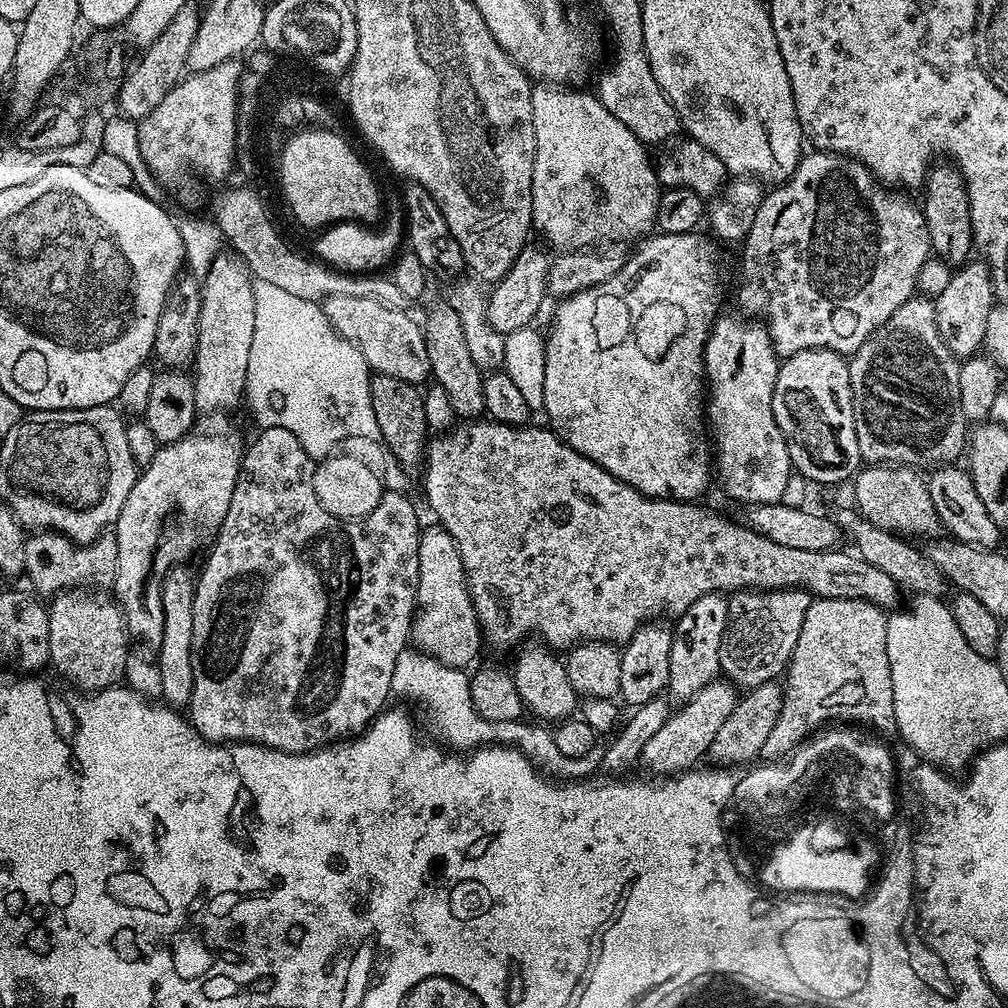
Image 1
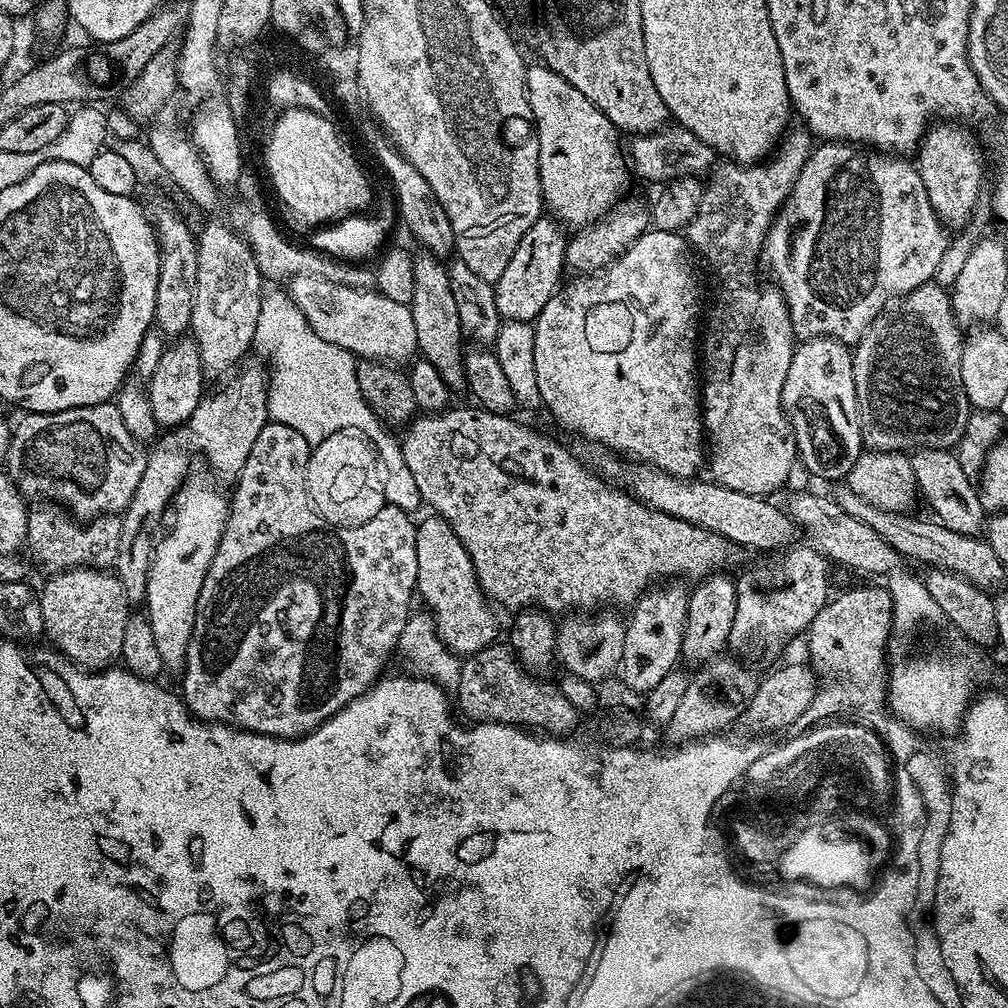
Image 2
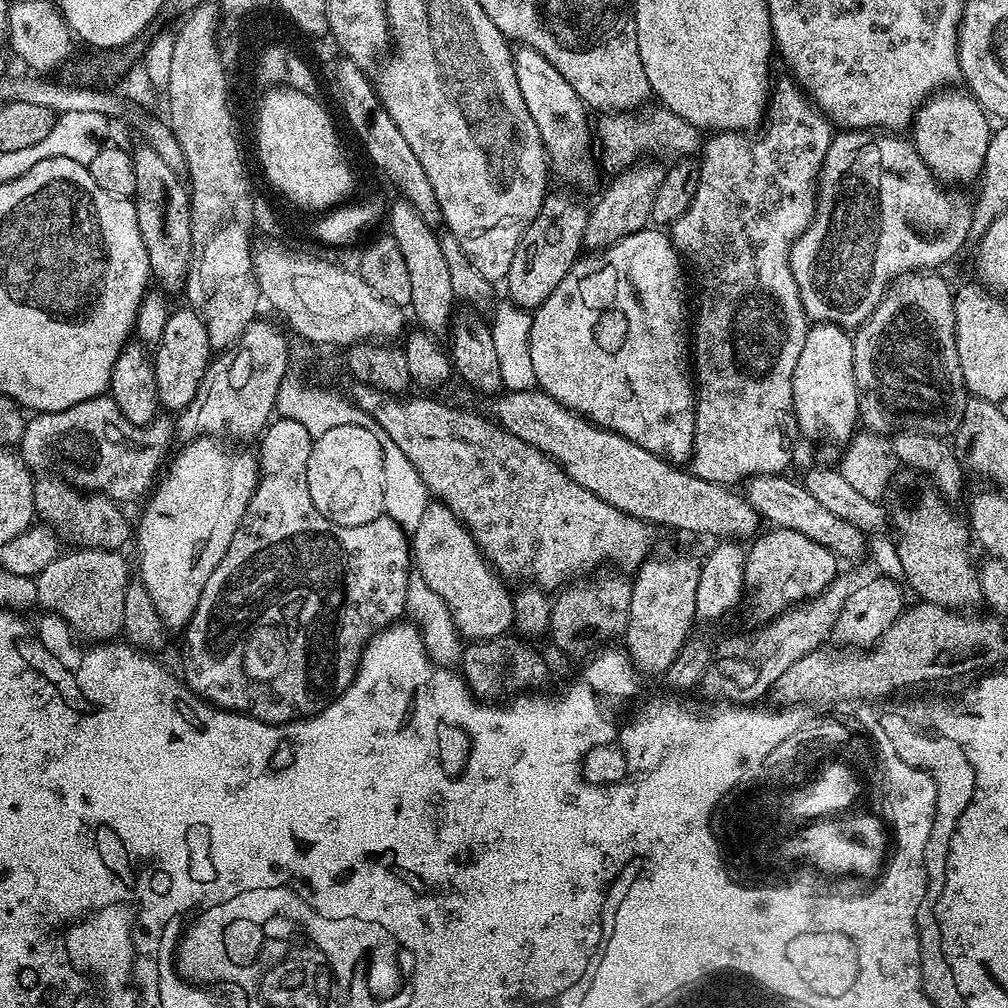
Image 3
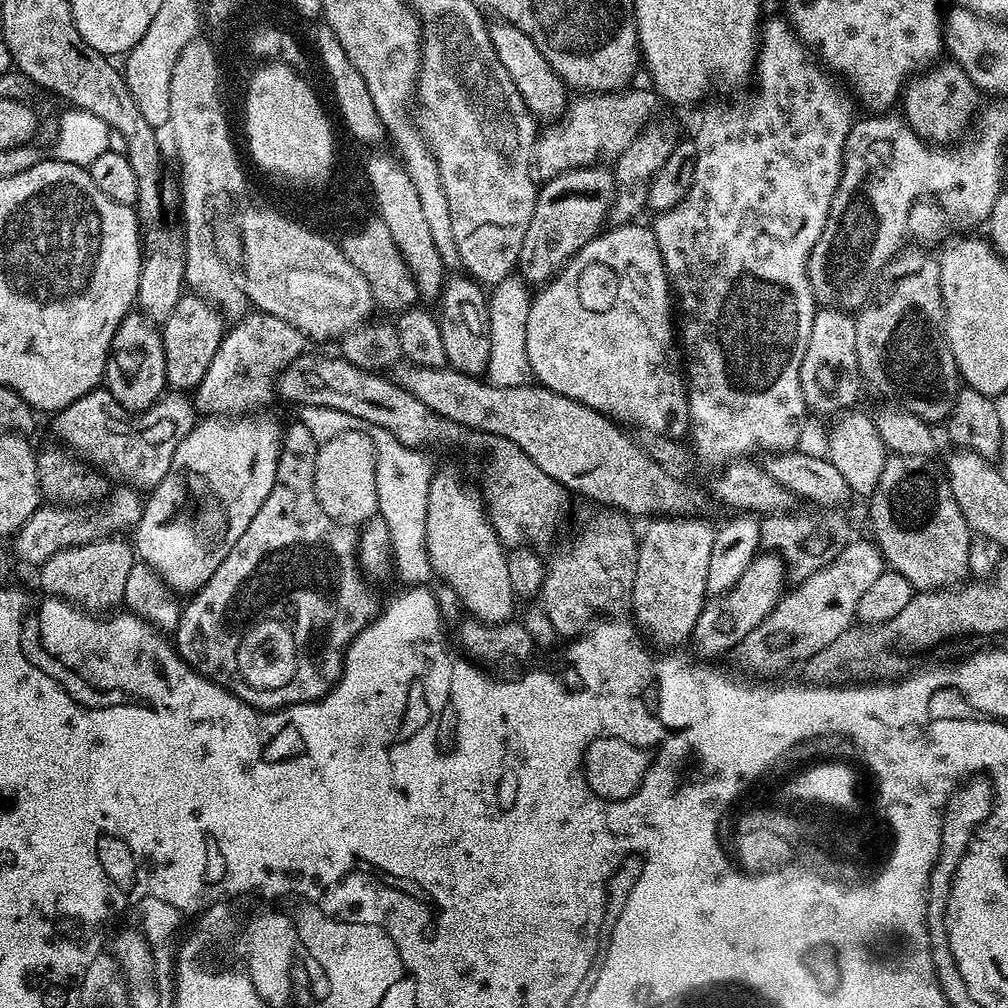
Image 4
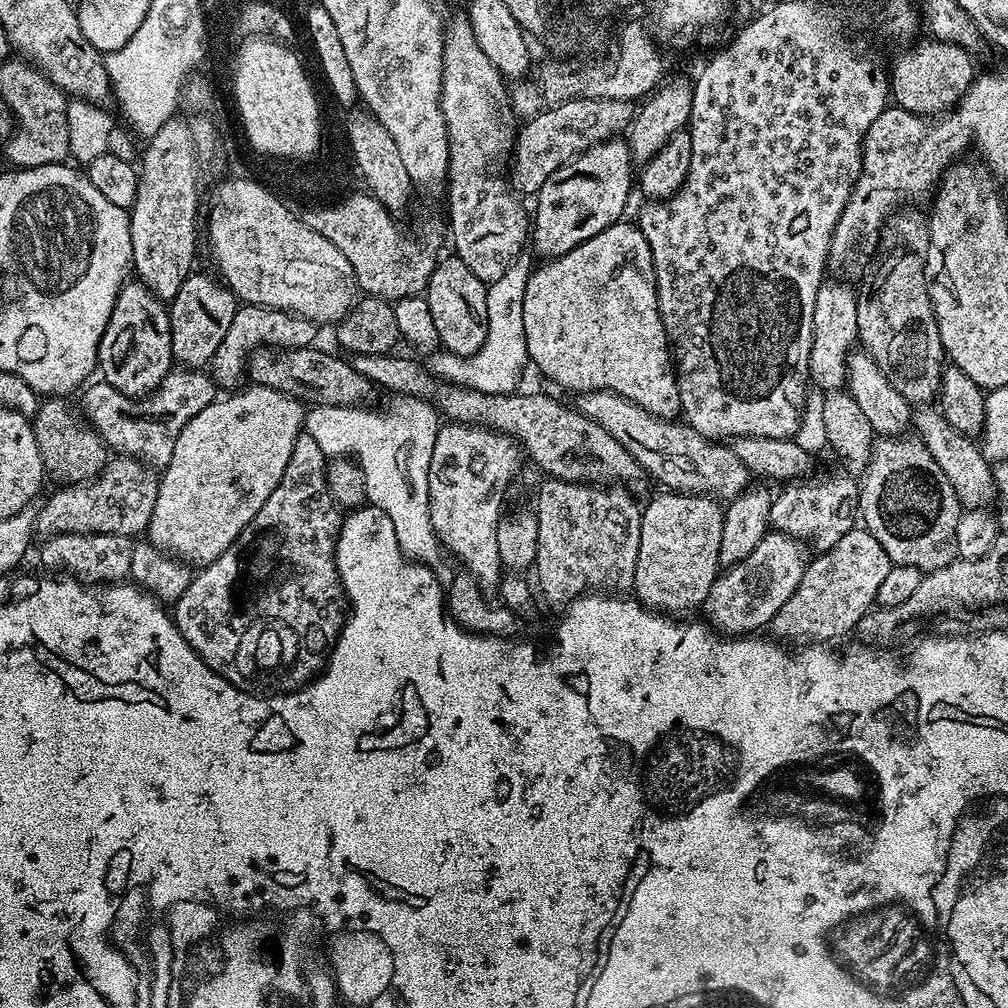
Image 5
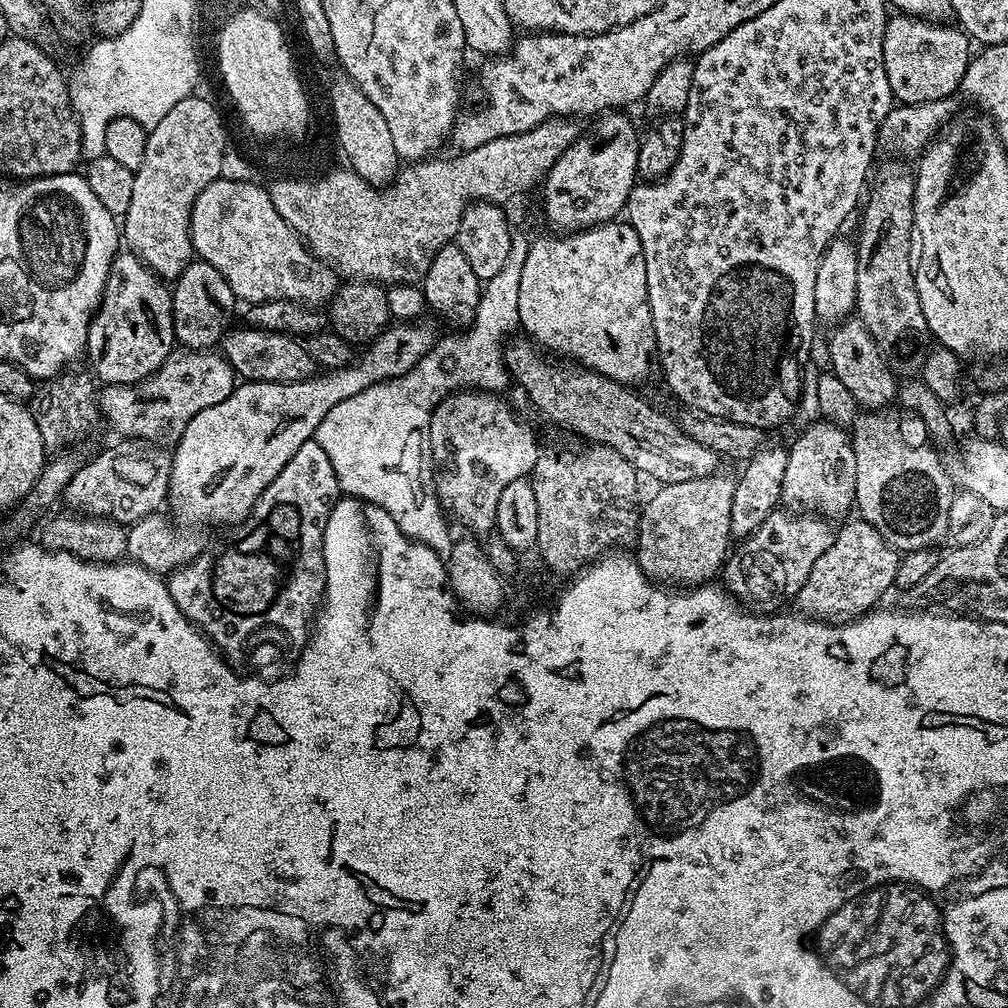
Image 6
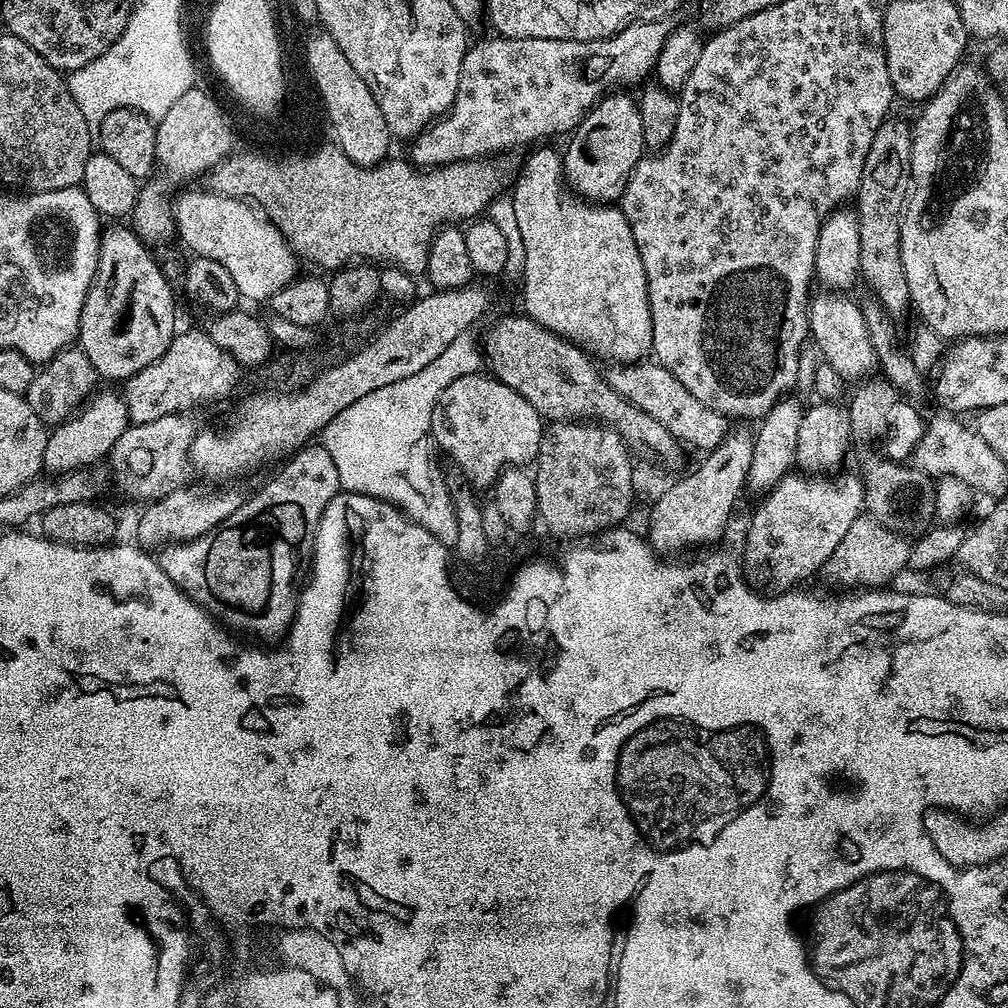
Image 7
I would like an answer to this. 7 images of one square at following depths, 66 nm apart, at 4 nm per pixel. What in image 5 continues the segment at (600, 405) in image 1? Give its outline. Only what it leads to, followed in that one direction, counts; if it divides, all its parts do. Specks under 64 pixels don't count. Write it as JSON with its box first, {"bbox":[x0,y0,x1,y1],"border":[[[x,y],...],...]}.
{"bbox":[522,222,681,420],"border":[[[617,222],[606,230],[594,234],[586,242],[574,246],[566,254],[549,259],[547,262],[535,269],[532,277],[526,282],[526,298],[522,298],[522,330],[526,330],[526,350],[528,351],[529,361],[545,376],[548,380],[553,380],[560,388],[569,388],[575,394],[586,392],[598,392],[607,390],[617,392],[619,396],[624,396],[630,402],[642,406],[650,414],[654,414],[663,420],[674,420],[681,415],[680,410],[680,391],[676,381],[676,370],[674,367],[674,357],[670,351],[668,335],[662,326],[662,318],[658,308],[658,294],[656,293],[656,275],[654,274],[654,262],[650,254],[650,242],[642,234],[642,230],[635,224],[624,224]]]}

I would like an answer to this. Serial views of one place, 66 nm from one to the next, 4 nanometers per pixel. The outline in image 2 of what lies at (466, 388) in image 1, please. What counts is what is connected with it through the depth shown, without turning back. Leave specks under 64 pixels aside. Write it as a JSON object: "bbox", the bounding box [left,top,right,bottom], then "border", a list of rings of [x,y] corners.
{"bbox":[410,251,466,390],"border":[[[421,251],[421,256],[417,255],[413,259],[414,266],[414,298],[410,305],[414,314],[414,330],[418,334],[419,355],[428,360],[438,374],[442,374],[442,380],[446,386],[453,390],[463,389],[466,384],[464,377],[464,354],[466,351],[466,337],[464,327],[458,318],[458,306],[454,302],[454,294],[450,291],[450,278],[445,261],[439,256],[433,256],[429,251]]]}

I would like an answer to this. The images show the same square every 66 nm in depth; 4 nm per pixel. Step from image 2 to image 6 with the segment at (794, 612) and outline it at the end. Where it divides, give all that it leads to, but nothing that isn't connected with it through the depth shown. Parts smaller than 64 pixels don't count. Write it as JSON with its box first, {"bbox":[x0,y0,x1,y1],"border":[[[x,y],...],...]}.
{"bbox":[780,418,855,518],"border":[[[823,418],[807,425],[804,433],[788,448],[786,474],[782,478],[780,504],[788,510],[799,510],[804,514],[819,514],[824,518],[832,516],[847,517],[848,507],[855,505],[855,452],[852,449],[852,437],[841,425]]]}

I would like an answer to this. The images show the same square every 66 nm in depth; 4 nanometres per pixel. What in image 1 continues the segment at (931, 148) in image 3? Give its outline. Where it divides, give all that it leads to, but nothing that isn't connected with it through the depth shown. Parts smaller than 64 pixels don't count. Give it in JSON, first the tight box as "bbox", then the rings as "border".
{"bbox":[922,162,974,266],"border":[[[948,162],[940,163],[944,164],[938,165],[939,163],[937,163],[935,166],[929,167],[928,174],[924,177],[922,211],[926,230],[930,234],[932,252],[949,265],[960,266],[971,257],[968,255],[973,255],[974,252],[968,188],[964,185],[964,180],[955,166]]]}

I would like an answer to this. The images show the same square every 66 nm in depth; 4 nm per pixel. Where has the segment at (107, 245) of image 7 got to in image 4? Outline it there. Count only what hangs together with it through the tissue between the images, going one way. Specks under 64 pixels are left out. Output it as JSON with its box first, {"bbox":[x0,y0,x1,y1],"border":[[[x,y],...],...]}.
{"bbox":[103,311,167,413],"border":[[[139,311],[129,312],[112,339],[103,383],[109,394],[127,412],[138,413],[145,412],[150,406],[156,404],[157,400],[164,395],[167,382],[166,354],[161,329]]]}

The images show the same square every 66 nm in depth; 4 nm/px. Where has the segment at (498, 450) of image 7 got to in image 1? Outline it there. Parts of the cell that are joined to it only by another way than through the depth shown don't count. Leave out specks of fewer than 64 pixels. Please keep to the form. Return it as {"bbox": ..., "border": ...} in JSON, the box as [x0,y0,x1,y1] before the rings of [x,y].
{"bbox":[410,526,482,669],"border":[[[433,526],[425,527],[420,533],[418,542],[418,590],[416,591],[416,610],[412,618],[410,640],[421,652],[432,656],[448,667],[467,669],[467,664],[479,654],[482,649],[480,623],[474,614],[472,599],[466,586],[462,558],[458,554],[458,546],[454,538],[445,528]]]}

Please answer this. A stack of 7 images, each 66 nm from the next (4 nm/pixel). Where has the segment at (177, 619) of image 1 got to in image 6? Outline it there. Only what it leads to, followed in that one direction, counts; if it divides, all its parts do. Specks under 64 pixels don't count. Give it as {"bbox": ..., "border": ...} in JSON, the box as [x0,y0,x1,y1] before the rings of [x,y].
{"bbox":[166,322,438,526],"border":[[[424,322],[393,323],[385,328],[382,335],[367,345],[365,352],[368,353],[365,356],[361,355],[347,368],[328,370],[309,380],[301,380],[298,384],[257,380],[240,382],[230,394],[230,398],[218,402],[218,406],[206,406],[206,410],[194,414],[194,418],[190,418],[179,433],[180,441],[172,452],[172,473],[166,501],[167,507],[169,509],[172,507],[171,515],[188,526],[204,526],[200,524],[239,526],[251,514],[252,507],[256,505],[266,486],[270,486],[270,482],[274,482],[274,478],[282,474],[286,462],[290,462],[290,458],[298,454],[298,446],[315,437],[322,418],[326,418],[326,414],[330,414],[330,410],[334,410],[338,402],[358,395],[371,384],[391,380],[393,376],[401,376],[414,368],[419,368],[422,358],[438,339],[438,332],[430,325],[420,323]]]}

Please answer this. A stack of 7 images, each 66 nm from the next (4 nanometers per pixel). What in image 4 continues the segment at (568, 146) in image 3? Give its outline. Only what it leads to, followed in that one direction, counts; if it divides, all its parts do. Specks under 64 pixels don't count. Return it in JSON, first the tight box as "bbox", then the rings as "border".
{"bbox":[488,22,566,122],"border":[[[496,22],[496,25],[493,23],[489,27],[488,33],[490,42],[494,46],[494,54],[498,54],[502,66],[506,66],[506,74],[510,74],[510,78],[514,78],[514,86],[518,86],[518,94],[522,94],[526,106],[532,111],[537,121],[555,122],[559,120],[566,111],[566,99],[564,100],[566,85],[552,71],[544,55],[534,46],[534,42],[530,38],[526,38],[526,34],[522,34],[522,30],[518,30],[518,26],[503,22]]]}

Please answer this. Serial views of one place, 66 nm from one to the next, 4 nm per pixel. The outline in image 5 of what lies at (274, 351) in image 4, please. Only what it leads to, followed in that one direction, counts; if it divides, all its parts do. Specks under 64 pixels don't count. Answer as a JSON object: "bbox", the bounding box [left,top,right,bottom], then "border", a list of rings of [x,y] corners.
{"bbox":[210,304,318,389],"border":[[[244,304],[237,307],[234,322],[230,322],[230,330],[226,330],[226,338],[222,338],[222,346],[218,346],[218,350],[214,354],[210,365],[210,375],[221,389],[235,389],[241,383],[239,380],[245,379],[248,357],[253,352],[265,346],[310,348],[317,343],[316,332],[318,332],[318,325],[313,320],[307,320],[292,312],[283,312],[277,308]]]}

